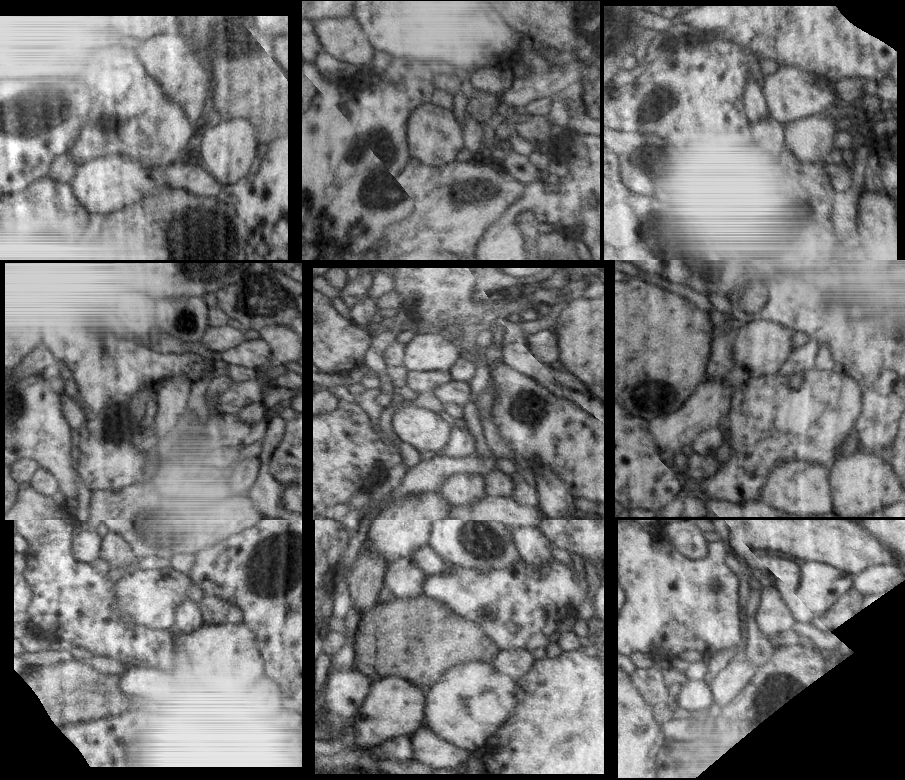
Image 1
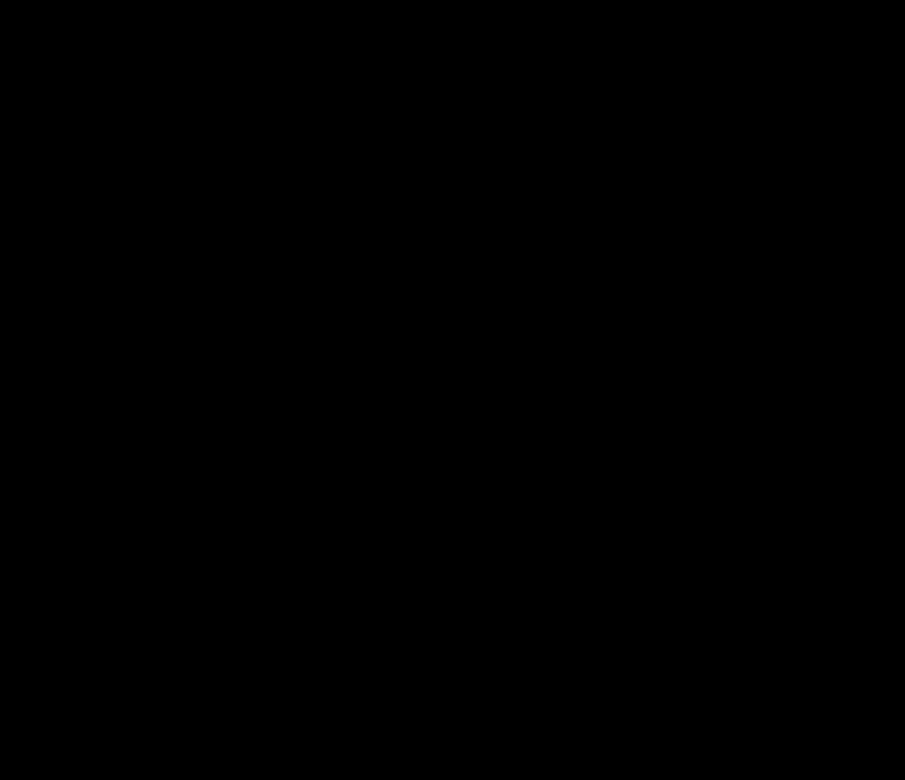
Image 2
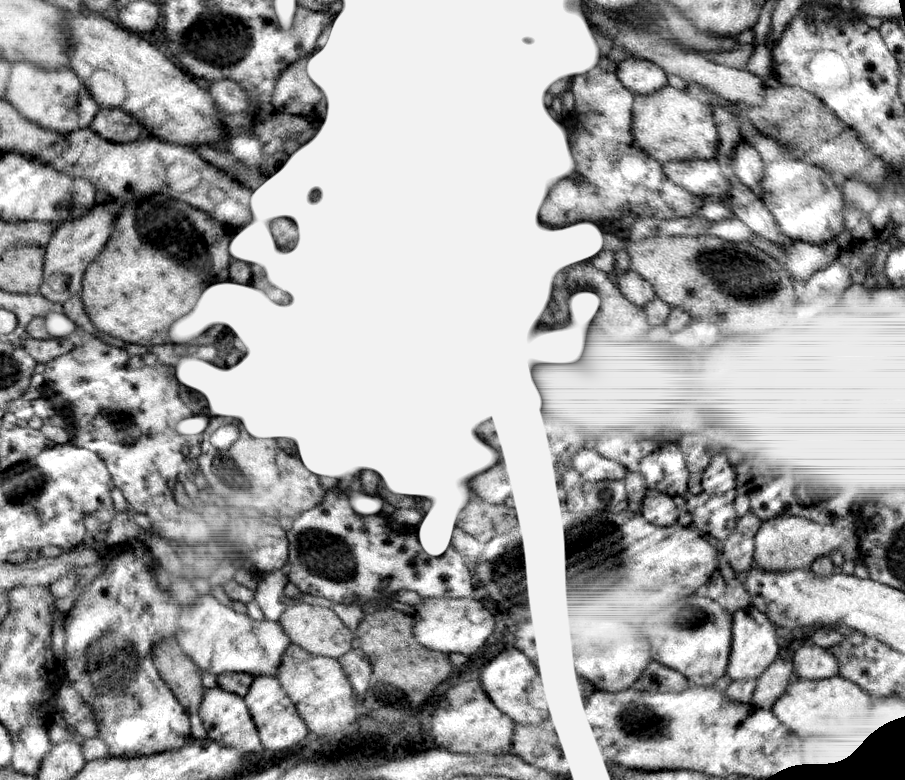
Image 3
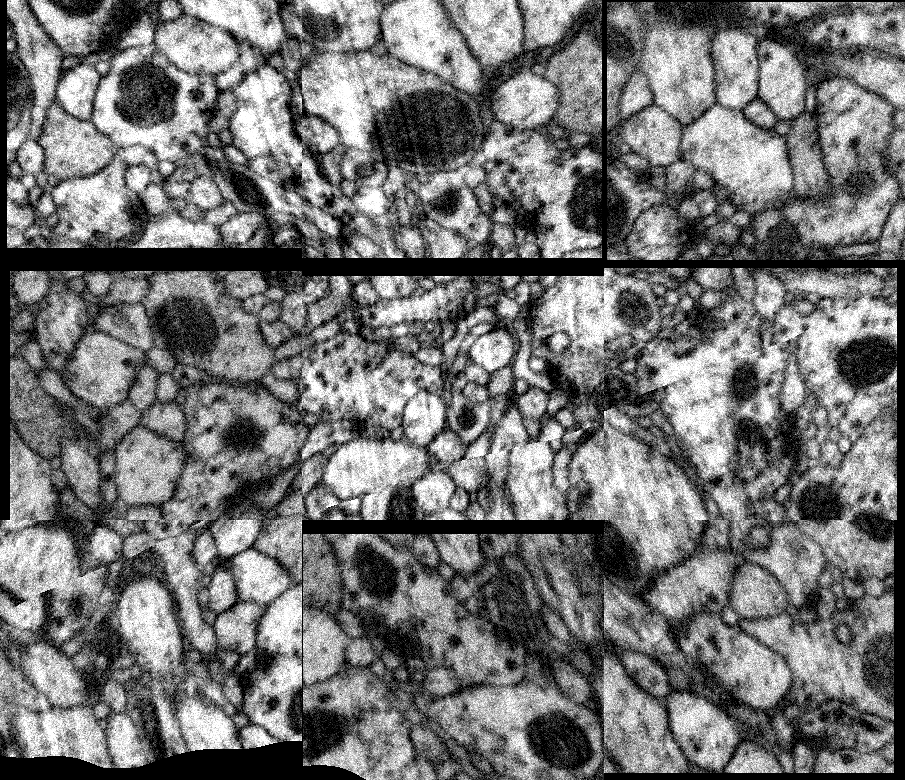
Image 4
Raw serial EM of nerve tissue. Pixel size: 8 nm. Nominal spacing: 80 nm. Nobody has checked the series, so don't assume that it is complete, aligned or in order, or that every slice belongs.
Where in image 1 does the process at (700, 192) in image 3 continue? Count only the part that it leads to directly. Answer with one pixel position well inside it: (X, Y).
(213, 609)

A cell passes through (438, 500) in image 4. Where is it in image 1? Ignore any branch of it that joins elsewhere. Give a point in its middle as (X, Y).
(462, 489)

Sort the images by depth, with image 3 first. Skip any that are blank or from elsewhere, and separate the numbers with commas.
3, 4, 1

